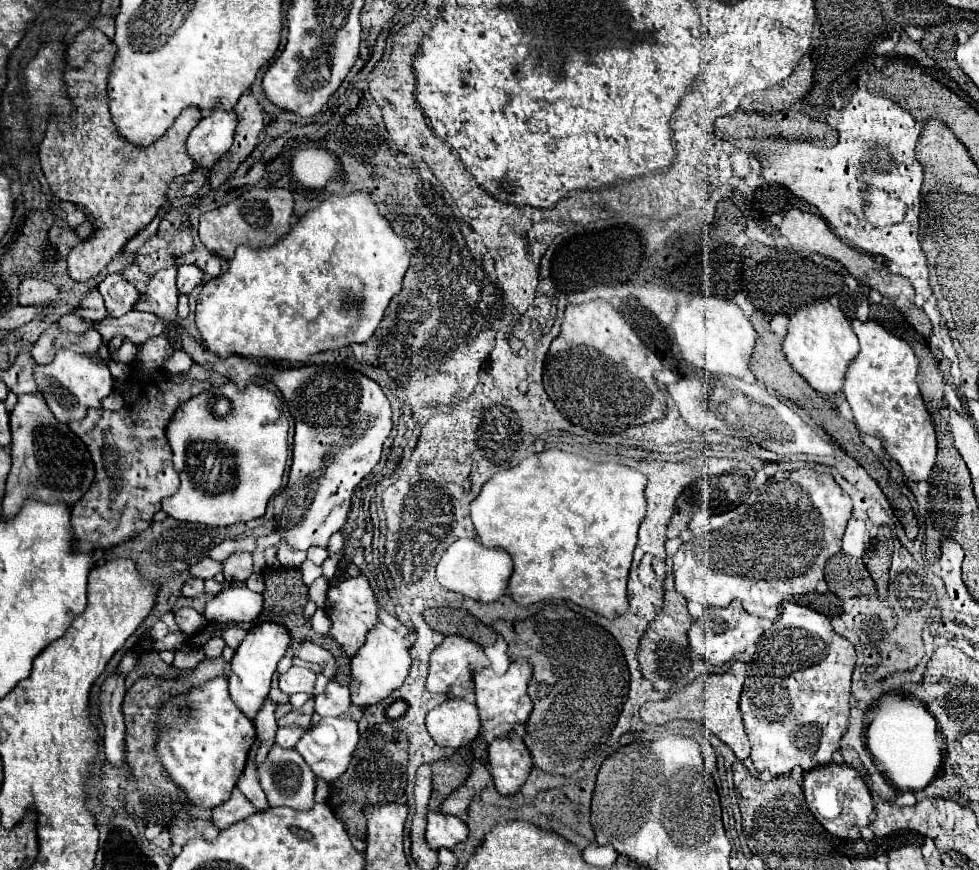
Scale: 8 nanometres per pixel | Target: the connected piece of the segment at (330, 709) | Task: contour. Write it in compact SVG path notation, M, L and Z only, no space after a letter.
M329 681L327 683L327 689L321 695L315 695L315 711L321 717L343 715L349 705L351 705L349 689L347 687L341 687L335 681Z

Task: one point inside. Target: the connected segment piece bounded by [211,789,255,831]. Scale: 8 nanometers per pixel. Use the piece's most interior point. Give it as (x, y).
(238, 807)

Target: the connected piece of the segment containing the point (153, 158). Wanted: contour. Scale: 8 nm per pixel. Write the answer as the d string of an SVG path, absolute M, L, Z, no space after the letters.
M87 27L75 37L67 49L65 69L67 93L73 99L73 117L49 123L39 147L41 169L51 193L61 201L71 201L85 209L97 223L97 229L73 247L67 257L67 275L77 283L85 283L105 271L127 241L145 229L165 205L171 181L195 169L185 141L203 117L199 107L183 109L173 127L149 147L133 145L119 135L115 123L111 123L107 95L107 79L117 53L115 49L115 43L95 27Z

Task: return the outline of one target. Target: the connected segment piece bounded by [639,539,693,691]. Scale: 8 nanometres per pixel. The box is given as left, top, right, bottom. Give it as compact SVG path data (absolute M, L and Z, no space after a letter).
M671 539L665 543L665 547L667 547L667 575L665 575L665 585L663 585L663 607L657 611L655 619L649 623L647 631L641 637L641 645L639 645L641 673L645 679L649 679L653 683L655 691L669 691L683 675L687 675L687 671L691 667L687 631L689 631L693 619L687 613L687 601L673 587L673 555L677 553L679 545L681 545L681 539Z

